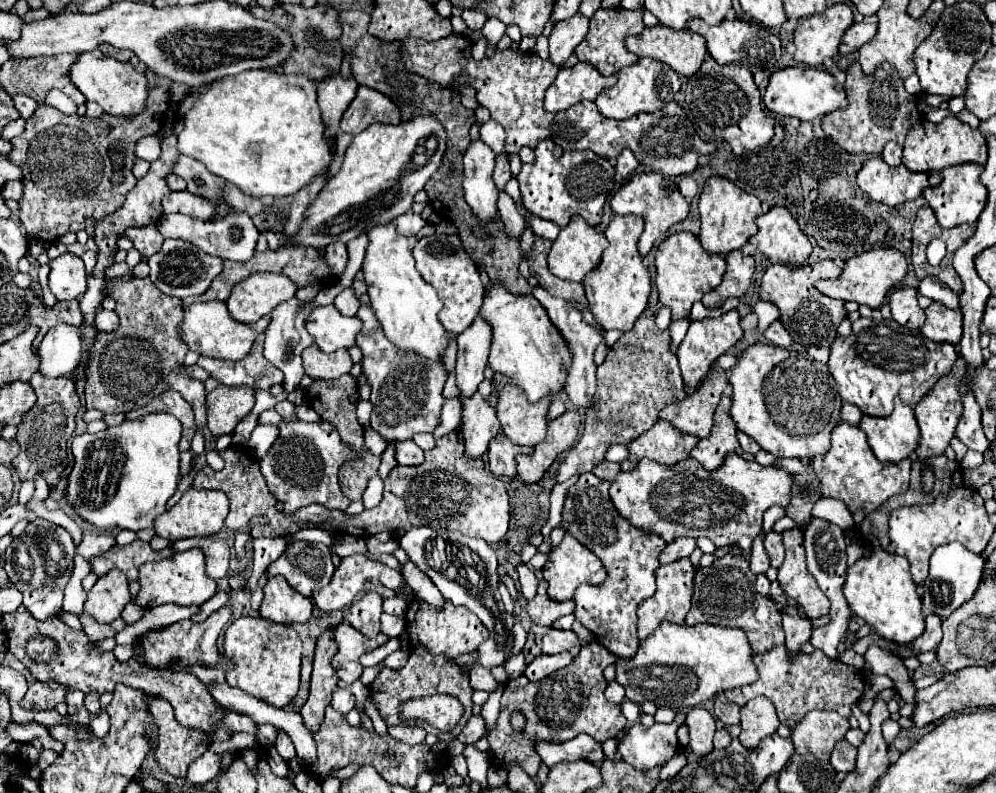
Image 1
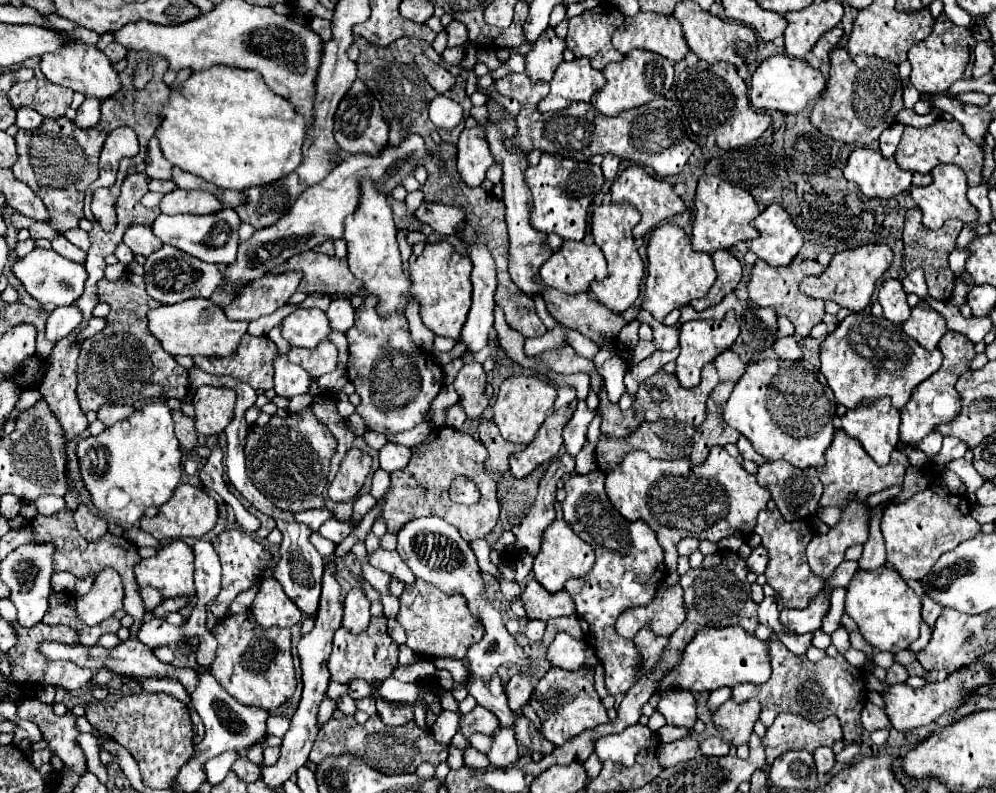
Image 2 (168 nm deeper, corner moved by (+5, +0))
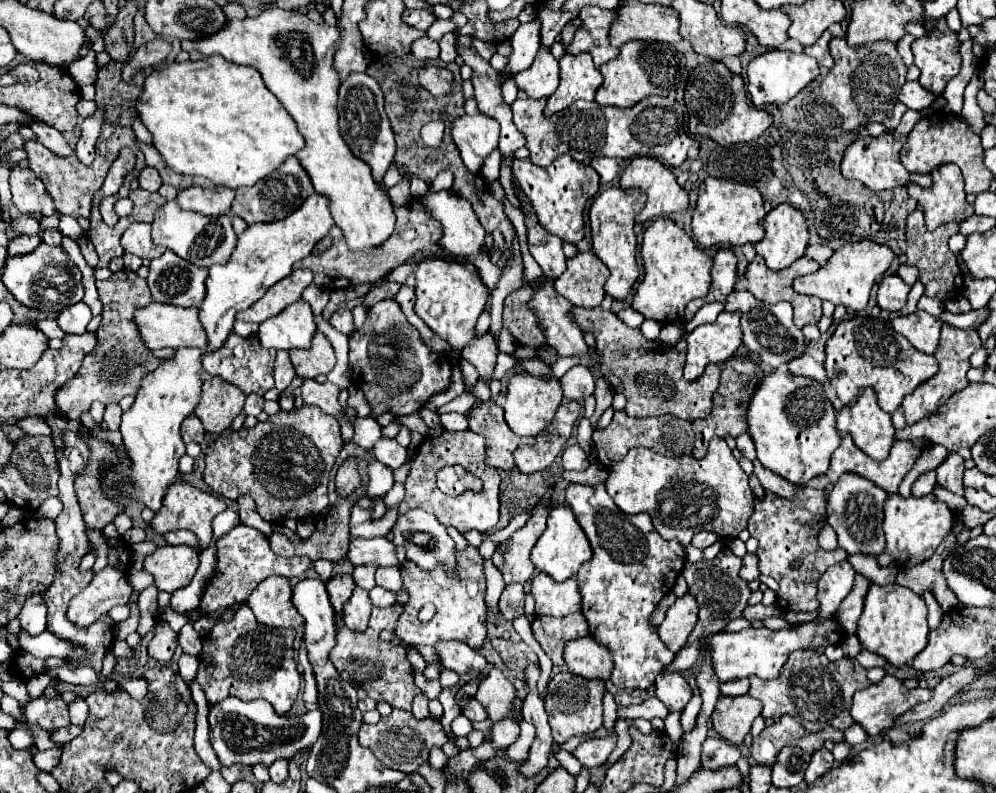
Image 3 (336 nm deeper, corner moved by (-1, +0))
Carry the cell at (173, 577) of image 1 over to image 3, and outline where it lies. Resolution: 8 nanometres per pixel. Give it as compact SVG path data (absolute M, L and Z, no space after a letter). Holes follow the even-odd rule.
M180 544L180 546L160 546L144 560L144 570L154 576L158 590L174 592L190 584L192 576L198 570L198 550Z

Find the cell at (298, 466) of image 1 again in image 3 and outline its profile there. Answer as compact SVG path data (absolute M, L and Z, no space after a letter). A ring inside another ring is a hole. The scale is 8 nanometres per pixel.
M304 404L290 412L280 410L278 414L270 416L266 422L258 422L254 428L248 430L226 430L206 448L206 468L204 468L204 482L224 498L238 500L244 494L250 494L256 502L258 514L268 520L280 524L280 520L294 518L312 518L320 514L328 506L328 476L336 462L336 456L342 450L340 438L340 424L318 410L318 406Z

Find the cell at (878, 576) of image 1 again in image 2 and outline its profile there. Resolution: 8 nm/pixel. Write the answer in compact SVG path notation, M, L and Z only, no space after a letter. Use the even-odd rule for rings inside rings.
M888 566L876 570L856 570L846 588L846 614L858 624L860 634L876 650L906 650L920 634L920 598L910 586Z

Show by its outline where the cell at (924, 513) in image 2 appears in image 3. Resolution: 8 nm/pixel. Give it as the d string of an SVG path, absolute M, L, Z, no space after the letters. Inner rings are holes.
M900 494L888 496L884 504L884 534L886 534L886 552L896 558L896 564L900 568L912 568L928 560L938 544L952 532L954 512L940 500L936 500L934 494L928 496L908 496L902 498Z

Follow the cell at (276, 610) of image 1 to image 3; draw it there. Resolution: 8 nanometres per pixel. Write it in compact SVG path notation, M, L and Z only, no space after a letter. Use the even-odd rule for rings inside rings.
M270 576L260 582L260 586L246 600L258 622L278 628L302 628L304 618L292 604L292 584L288 578Z

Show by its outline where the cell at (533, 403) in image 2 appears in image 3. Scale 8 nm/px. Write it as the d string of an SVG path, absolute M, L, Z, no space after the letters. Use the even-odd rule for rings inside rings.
M516 372L506 392L508 426L548 426L562 400L562 388L556 378L538 378L528 372Z

